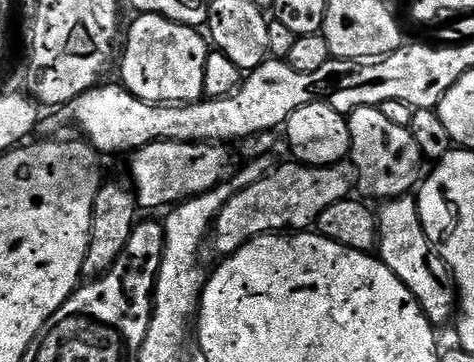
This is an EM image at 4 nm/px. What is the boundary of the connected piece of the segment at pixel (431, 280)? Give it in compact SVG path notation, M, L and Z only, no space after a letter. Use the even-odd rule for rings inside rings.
M404 196L392 198L378 207L377 221L379 223L379 241L377 257L413 292L417 304L425 312L431 325L442 328L451 317L457 314L457 287L451 272L435 252L430 240L425 236L425 228L421 224L419 204L414 197Z

